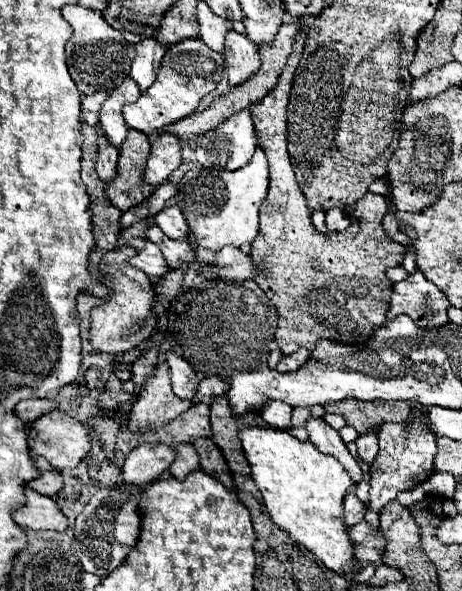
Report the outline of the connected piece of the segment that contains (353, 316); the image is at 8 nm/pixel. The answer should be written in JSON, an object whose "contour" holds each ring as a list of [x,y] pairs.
{"contour":[[[303,30],[297,32],[297,42],[293,44],[293,54],[289,56],[289,62],[285,66],[285,72],[277,80],[277,86],[261,100],[257,106],[251,106],[249,112],[255,122],[257,140],[261,150],[265,150],[265,156],[269,160],[269,192],[265,196],[265,202],[261,204],[259,218],[261,228],[259,234],[251,246],[251,262],[257,266],[257,278],[255,282],[267,292],[271,302],[279,310],[279,328],[275,330],[275,340],[281,346],[283,354],[291,354],[297,348],[315,348],[315,342],[319,338],[329,338],[345,344],[357,344],[365,342],[369,338],[371,328],[385,322],[387,310],[389,310],[389,296],[393,290],[393,282],[387,278],[385,270],[391,266],[399,266],[405,256],[405,248],[393,240],[387,238],[381,226],[381,218],[387,210],[387,202],[383,196],[367,192],[355,206],[355,214],[351,218],[351,226],[337,234],[321,234],[315,230],[311,222],[311,212],[305,202],[305,196],[301,194],[301,188],[297,186],[295,172],[289,160],[287,152],[287,102],[289,102],[289,90],[293,84],[293,74],[299,64],[303,44],[307,34]]]}

